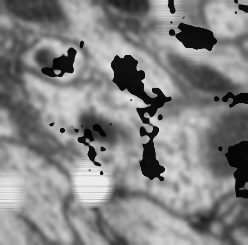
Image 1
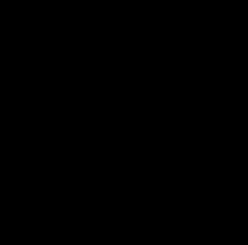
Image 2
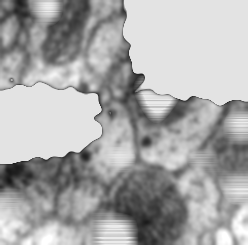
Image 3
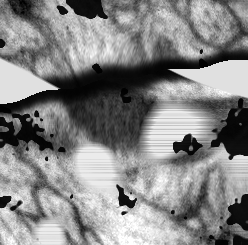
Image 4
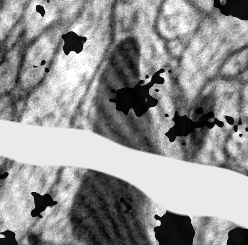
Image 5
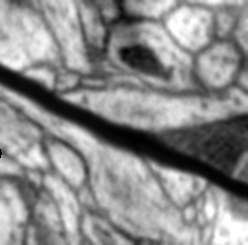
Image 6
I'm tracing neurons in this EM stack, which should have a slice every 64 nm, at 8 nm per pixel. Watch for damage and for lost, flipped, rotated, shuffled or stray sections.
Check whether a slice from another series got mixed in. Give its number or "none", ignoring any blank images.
3

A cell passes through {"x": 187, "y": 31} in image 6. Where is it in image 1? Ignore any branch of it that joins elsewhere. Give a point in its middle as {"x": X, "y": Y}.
{"x": 225, "y": 22}

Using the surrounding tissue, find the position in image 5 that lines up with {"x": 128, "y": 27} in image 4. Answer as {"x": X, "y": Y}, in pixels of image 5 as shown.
{"x": 222, "y": 72}

